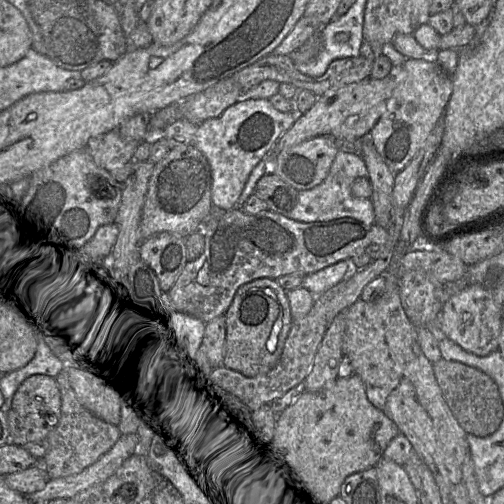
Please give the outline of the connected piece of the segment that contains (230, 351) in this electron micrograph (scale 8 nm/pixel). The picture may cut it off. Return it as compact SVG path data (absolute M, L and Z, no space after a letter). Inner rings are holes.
M259 278L240 286L225 312L226 340L221 364L247 377L271 370L282 354L292 326L289 301L275 279Z

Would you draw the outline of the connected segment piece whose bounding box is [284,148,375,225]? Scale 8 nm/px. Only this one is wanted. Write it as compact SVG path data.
M340 148L324 181L312 189L299 191L296 205L284 216L306 223L327 222L349 217L367 225L374 225L375 213L372 197L371 199L357 198L351 192L352 184L358 177L369 179L363 158L359 153L352 153Z

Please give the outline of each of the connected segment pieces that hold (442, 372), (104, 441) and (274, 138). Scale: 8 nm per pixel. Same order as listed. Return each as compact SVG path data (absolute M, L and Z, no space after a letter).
M443 358L433 363L433 372L452 414L467 434L486 437L497 430L503 419L503 404L491 377L477 368Z
M62 362L62 369L55 376L55 380L61 398L60 416L57 424L46 437L47 451L43 459L38 460L48 479L66 477L81 472L107 452L121 434L114 424L109 424L96 417L79 403L67 375L64 374L64 362Z
M269 99L238 100L226 108L221 115L210 118L197 125L193 144L205 155L212 173L211 203L213 207L225 211L236 208L237 201L253 168L272 152L280 136L286 132L297 119L294 108L291 112L275 109Z

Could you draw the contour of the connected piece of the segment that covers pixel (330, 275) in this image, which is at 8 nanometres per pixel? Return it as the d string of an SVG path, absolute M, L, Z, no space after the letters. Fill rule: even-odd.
M345 259L305 275L301 287L307 289L314 296L319 296L340 283L343 279L348 279L354 274L356 269L358 268L356 268L352 259Z

